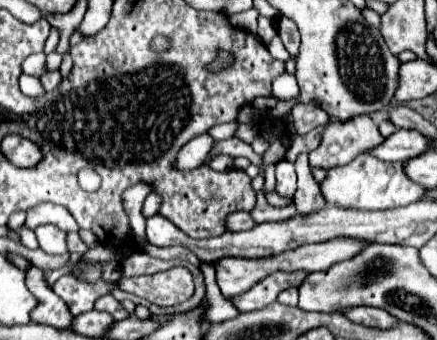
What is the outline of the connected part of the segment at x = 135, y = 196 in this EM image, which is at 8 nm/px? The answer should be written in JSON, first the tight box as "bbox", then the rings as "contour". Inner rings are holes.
{"bbox":[124,185,150,243],"contour":[[[134,185],[134,187],[130,187],[124,193],[124,207],[126,207],[126,213],[130,217],[132,231],[144,243],[148,243],[148,241],[146,241],[146,225],[144,225],[146,219],[142,217],[142,203],[144,203],[144,199],[146,199],[148,193],[150,193],[150,187],[148,185]]]}

